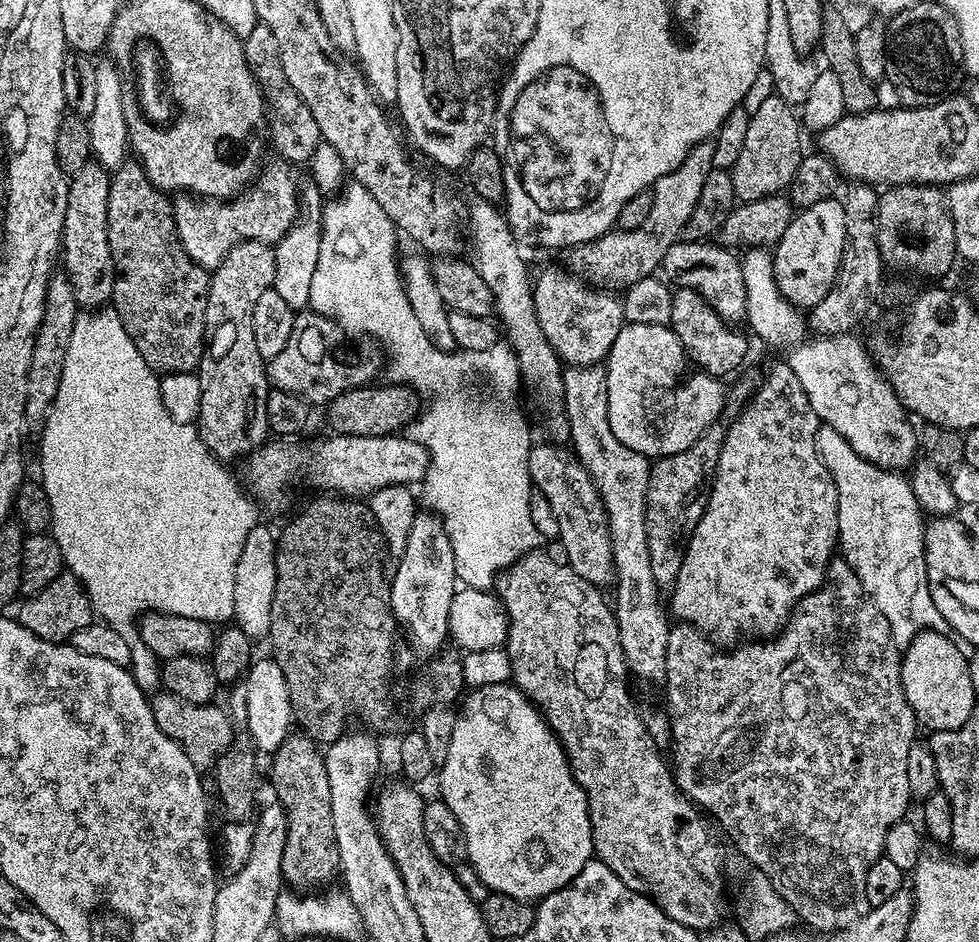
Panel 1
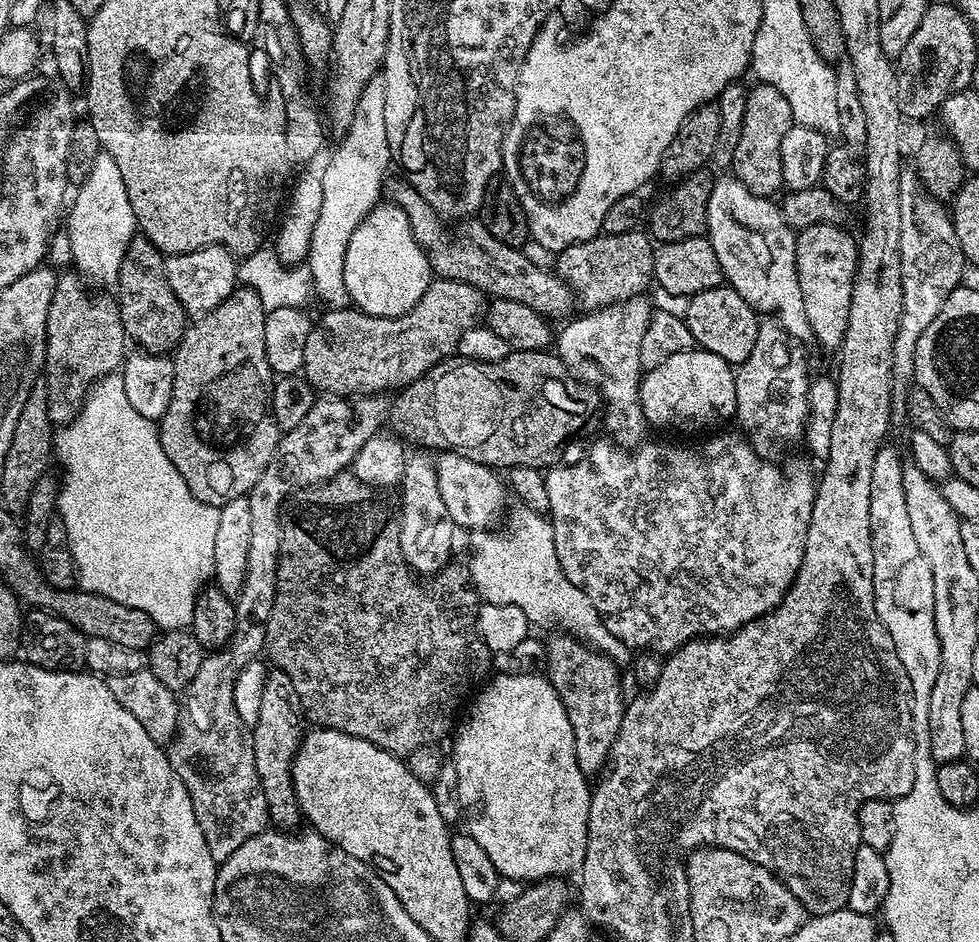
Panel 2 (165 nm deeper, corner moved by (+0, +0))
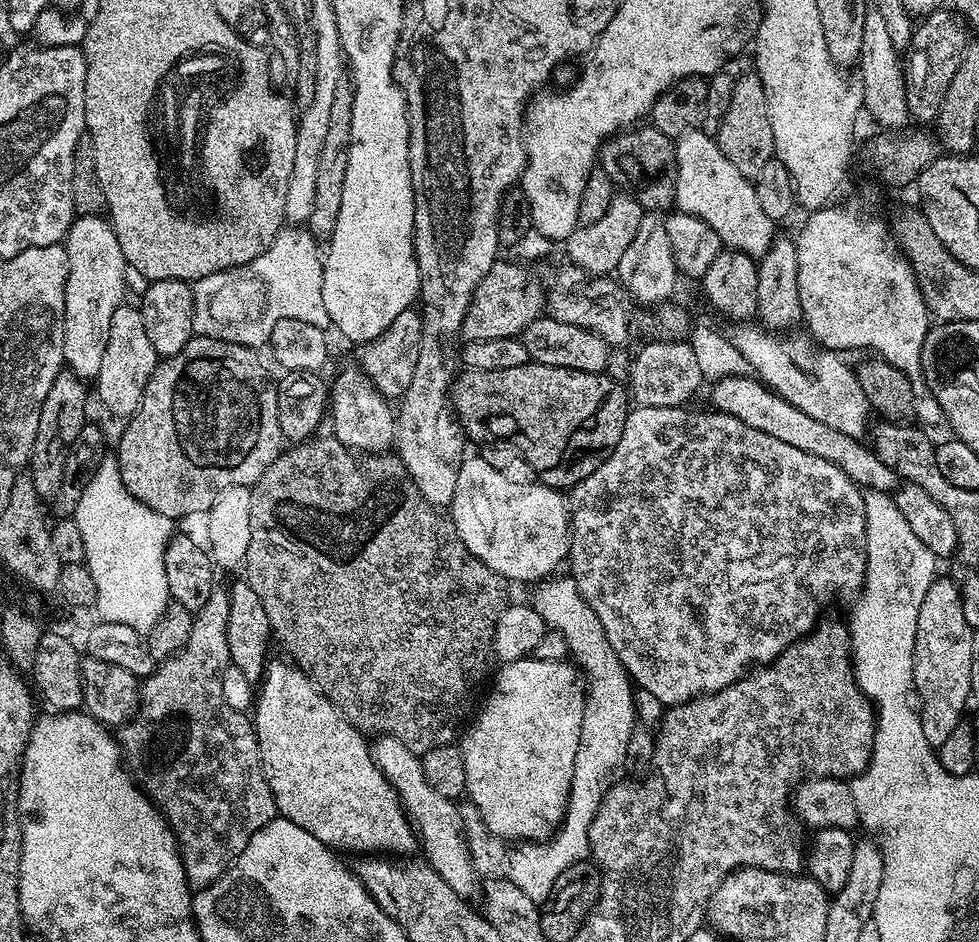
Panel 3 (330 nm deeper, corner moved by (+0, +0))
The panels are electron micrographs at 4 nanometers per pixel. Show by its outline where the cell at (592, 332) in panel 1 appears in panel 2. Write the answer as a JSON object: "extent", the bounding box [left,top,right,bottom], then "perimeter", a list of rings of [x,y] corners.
{"extent":[554,230,654,310],"perimeter":[[[644,230],[626,234],[603,234],[578,242],[558,253],[554,271],[568,283],[579,307],[584,310],[607,308],[618,300],[647,293],[648,283],[653,283],[654,244]]]}

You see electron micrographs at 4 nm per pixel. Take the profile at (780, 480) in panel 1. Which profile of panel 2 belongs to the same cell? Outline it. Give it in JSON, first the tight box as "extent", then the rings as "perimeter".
{"extent":[735,318,808,440],"perimeter":[[[775,318],[760,320],[758,338],[750,358],[735,369],[737,408],[735,419],[748,432],[769,432],[776,440],[796,440],[805,435],[808,423],[808,360],[799,343]]]}

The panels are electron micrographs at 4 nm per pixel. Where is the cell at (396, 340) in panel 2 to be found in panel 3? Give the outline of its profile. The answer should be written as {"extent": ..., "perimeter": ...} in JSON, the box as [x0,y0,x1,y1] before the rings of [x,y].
{"extent":[462,258,546,341],"perimeter":[[[504,258],[497,259],[497,262],[494,266],[490,266],[490,270],[486,274],[486,278],[482,278],[482,282],[478,282],[478,286],[474,290],[474,294],[472,295],[472,301],[470,302],[470,306],[466,310],[466,318],[464,319],[464,326],[462,329],[462,336],[465,341],[469,340],[481,340],[482,338],[510,338],[511,336],[519,337],[520,333],[524,331],[531,320],[536,320],[546,308],[546,288],[543,283],[539,284],[538,281],[532,280],[528,284],[528,272],[523,263],[515,262],[516,264],[511,264],[510,261],[504,260]]]}

